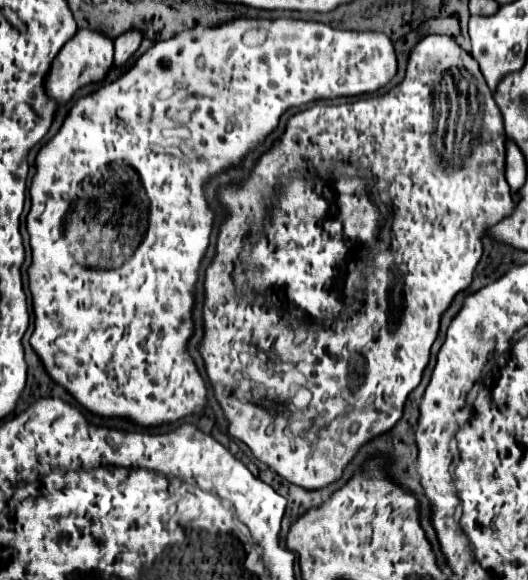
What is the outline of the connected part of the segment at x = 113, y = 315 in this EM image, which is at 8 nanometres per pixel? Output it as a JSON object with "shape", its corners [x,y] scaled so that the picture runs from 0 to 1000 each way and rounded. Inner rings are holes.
{"shape":[[[443,31],[417,45],[371,45],[360,52],[348,52],[322,69],[295,72],[277,93],[269,93],[239,124],[231,124],[220,138],[197,145],[186,152],[186,159],[174,159],[167,166],[155,166],[140,176],[133,186],[117,221],[110,231],[80,252],[80,259],[68,271],[68,300],[57,322],[59,359],[49,376],[49,397],[57,403],[57,424],[61,424],[61,455],[53,462],[53,493],[61,500],[61,528],[64,540],[64,572],[57,579],[57,597],[76,614],[83,638],[91,648],[121,666],[129,679],[159,700],[167,710],[193,717],[193,721],[239,721],[261,734],[292,738],[307,731],[326,731],[345,724],[348,717],[360,717],[371,710],[371,703],[386,703],[394,686],[394,672],[386,662],[386,652],[379,648],[367,617],[356,610],[356,586],[367,576],[367,555],[364,555],[364,534],[367,534],[367,510],[371,510],[371,486],[375,486],[375,466],[379,452],[398,424],[398,403],[405,386],[405,362],[398,359],[386,317],[420,300],[432,290],[458,286],[462,272],[485,259],[511,228],[523,224],[530,200],[553,186],[587,179],[595,172],[629,172],[648,166],[682,166],[682,162],[705,162],[720,152],[727,152],[754,124],[750,93],[739,66],[720,55],[663,55],[663,52],[636,52],[621,41],[591,38],[591,34],[553,34],[553,31],[527,31],[527,34],[504,34],[504,31]],[[284,345],[284,366],[277,369],[277,348]]]}

